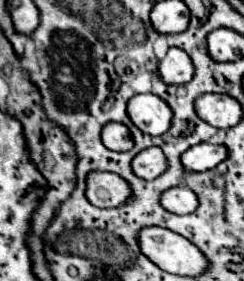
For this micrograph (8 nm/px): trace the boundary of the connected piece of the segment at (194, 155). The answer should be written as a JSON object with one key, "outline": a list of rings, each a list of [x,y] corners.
{"outline":[[[201,142],[181,154],[181,164],[187,172],[205,172],[205,170],[215,168],[225,158],[227,158],[225,146],[221,146],[221,144],[213,146],[213,144]]]}

